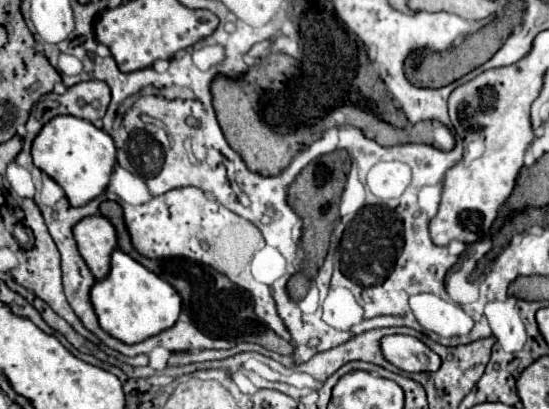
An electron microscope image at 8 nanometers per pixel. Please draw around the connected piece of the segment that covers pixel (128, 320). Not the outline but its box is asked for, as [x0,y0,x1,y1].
[91,249,181,345]

